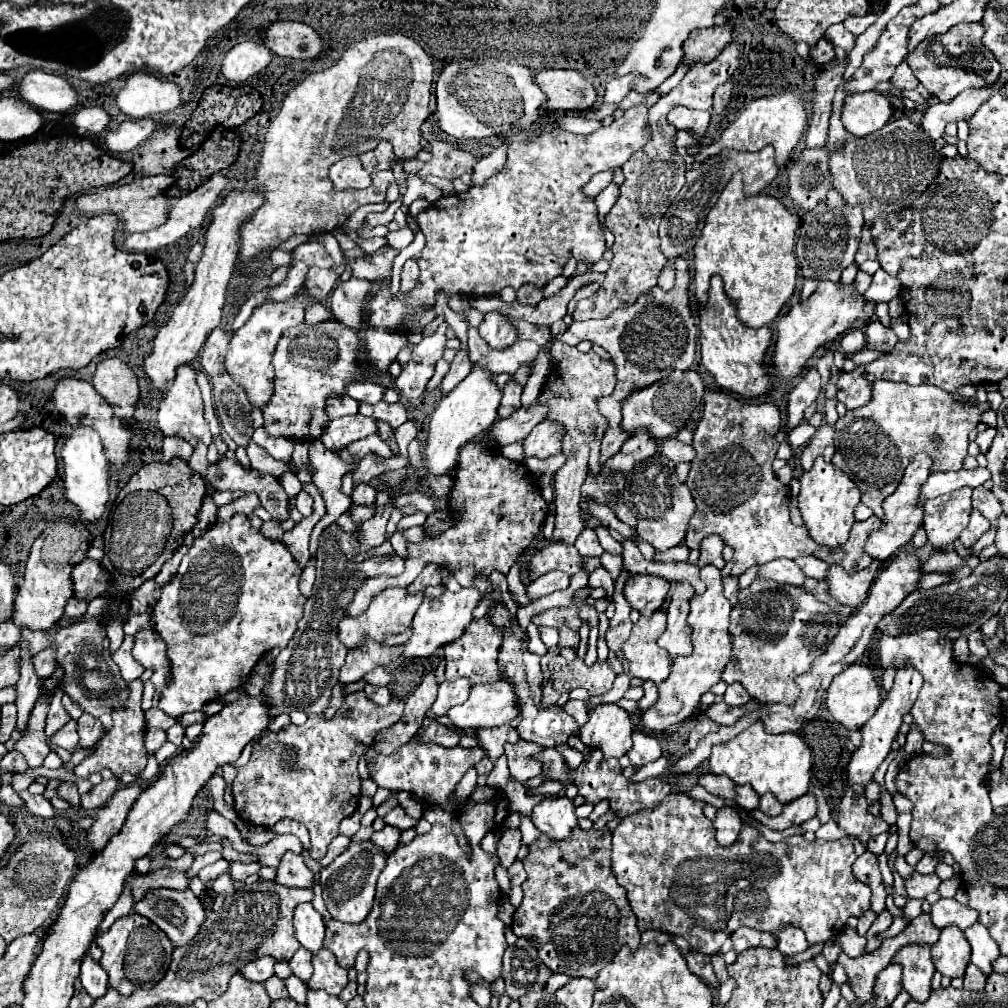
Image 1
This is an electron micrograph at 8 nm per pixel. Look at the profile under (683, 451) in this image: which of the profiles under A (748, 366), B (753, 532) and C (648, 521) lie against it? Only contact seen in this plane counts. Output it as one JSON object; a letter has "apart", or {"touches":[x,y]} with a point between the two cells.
{"A":"apart","B":{"touches":[695,452]},"C":{"touches":[667,459]}}

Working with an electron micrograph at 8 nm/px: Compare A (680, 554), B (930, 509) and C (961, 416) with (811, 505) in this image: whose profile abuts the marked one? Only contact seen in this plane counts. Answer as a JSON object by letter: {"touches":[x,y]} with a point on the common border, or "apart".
{"A":"apart","B":"apart","C":{"touches":[849,479]}}

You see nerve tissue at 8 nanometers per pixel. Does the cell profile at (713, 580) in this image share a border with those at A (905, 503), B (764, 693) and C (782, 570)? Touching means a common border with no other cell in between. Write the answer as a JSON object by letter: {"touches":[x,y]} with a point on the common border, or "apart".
{"A":"apart","B":{"touches":[731,643]},"C":"apart"}

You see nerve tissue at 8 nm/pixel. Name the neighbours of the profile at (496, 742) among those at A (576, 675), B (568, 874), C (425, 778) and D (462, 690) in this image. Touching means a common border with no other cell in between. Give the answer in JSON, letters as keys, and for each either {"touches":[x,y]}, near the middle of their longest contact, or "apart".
{"A":"apart","B":"apart","C":{"touches":[482,748]},"D":"apart"}

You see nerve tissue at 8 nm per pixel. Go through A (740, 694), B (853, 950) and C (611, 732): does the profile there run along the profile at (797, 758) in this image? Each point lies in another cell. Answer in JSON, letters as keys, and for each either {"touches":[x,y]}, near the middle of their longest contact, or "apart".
{"A":"apart","B":"apart","C":"apart"}

